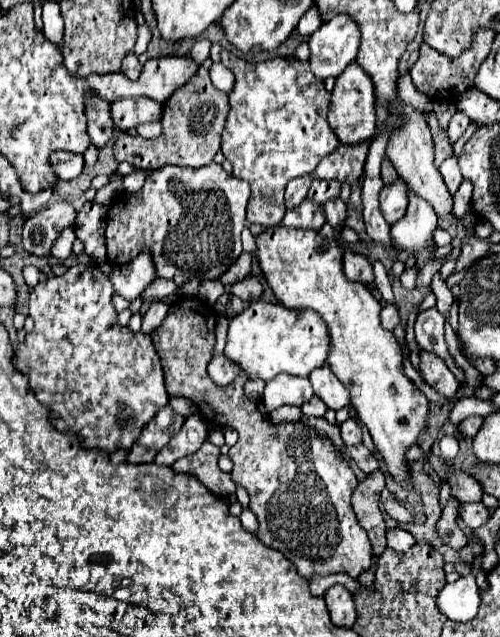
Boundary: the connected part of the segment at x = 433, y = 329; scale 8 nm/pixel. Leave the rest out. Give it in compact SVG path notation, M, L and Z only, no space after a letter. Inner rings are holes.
M431 308L431 310L425 310L425 312L417 314L415 338L417 338L417 344L423 350L433 352L439 358L443 358L449 364L449 368L453 368L455 378L459 382L463 382L461 370L453 364L453 360L451 360L451 356L447 352L447 344L445 344L445 318L443 318L443 314L437 308Z

